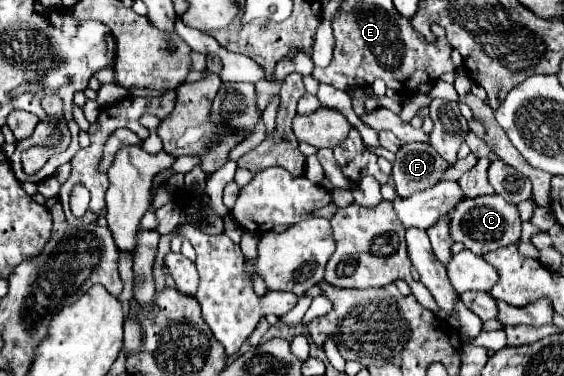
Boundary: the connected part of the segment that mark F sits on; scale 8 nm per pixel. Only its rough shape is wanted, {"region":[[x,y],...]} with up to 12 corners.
{"region":[[428,143],[398,149],[396,193],[436,185],[448,163]]}

